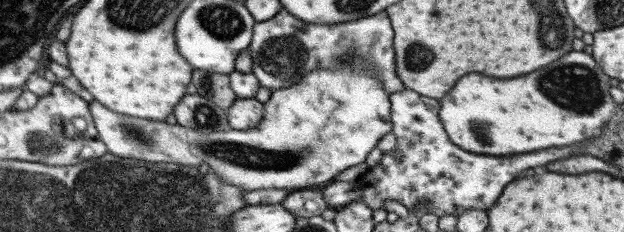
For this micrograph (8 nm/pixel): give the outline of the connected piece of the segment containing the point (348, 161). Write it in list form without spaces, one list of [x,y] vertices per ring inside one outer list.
[[[342,64],[340,70],[320,70],[315,68],[310,70],[304,78],[300,80],[300,83],[296,83],[288,88],[280,88],[271,91],[270,98],[263,104],[263,117],[260,122],[254,127],[249,128],[245,132],[235,132],[232,129],[225,131],[216,131],[211,133],[198,133],[193,128],[183,127],[179,124],[168,124],[165,121],[152,120],[138,120],[138,118],[130,118],[130,116],[122,116],[122,114],[116,114],[116,112],[110,112],[106,110],[102,104],[98,102],[90,102],[90,116],[92,117],[93,125],[95,126],[98,138],[104,144],[106,151],[113,156],[120,156],[120,158],[134,158],[134,160],[144,160],[144,162],[172,162],[172,164],[184,164],[184,166],[200,166],[200,164],[207,164],[209,170],[213,172],[222,182],[229,184],[230,186],[237,186],[246,192],[251,190],[262,190],[268,188],[283,188],[283,190],[296,191],[300,189],[324,187],[327,183],[334,181],[336,176],[342,170],[350,166],[356,166],[360,162],[365,162],[366,156],[377,146],[380,138],[383,134],[391,131],[392,125],[390,120],[390,103],[389,96],[376,73],[374,73],[371,66],[357,66],[357,68],[350,68],[351,64]]]

